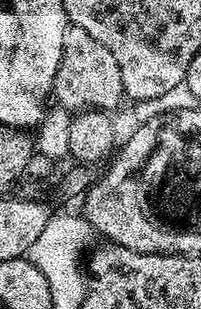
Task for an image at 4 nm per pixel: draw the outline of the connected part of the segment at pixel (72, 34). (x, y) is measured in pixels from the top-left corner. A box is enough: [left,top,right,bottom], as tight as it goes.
[51,24,125,115]

